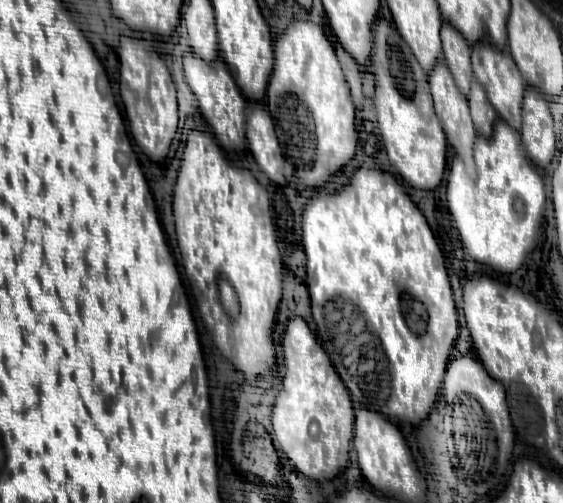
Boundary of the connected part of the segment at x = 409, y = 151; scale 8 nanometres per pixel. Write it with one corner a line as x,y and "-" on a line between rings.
380,20
372,28
372,74
376,78
374,112
392,166
406,184
434,190
442,182
446,168
446,134
434,112
428,74
388,20

